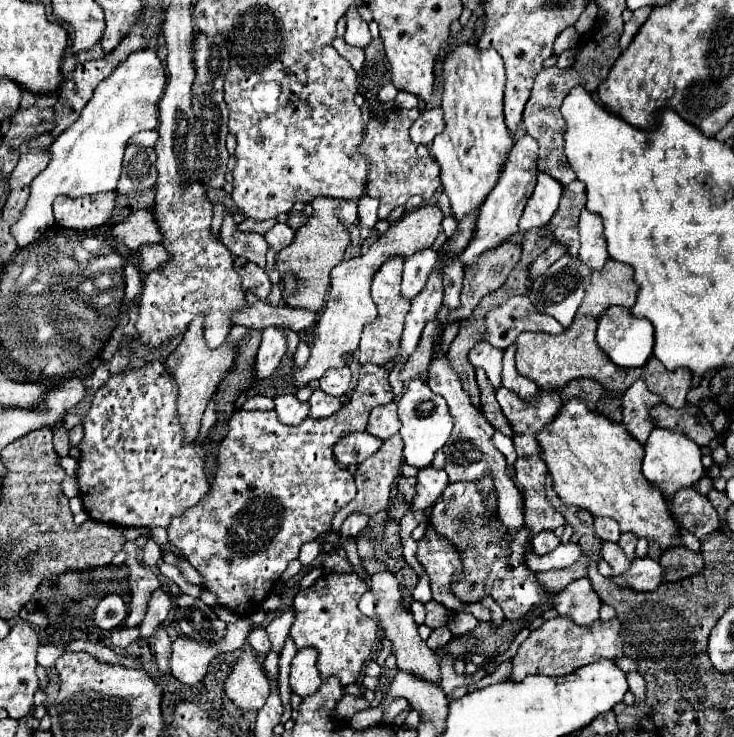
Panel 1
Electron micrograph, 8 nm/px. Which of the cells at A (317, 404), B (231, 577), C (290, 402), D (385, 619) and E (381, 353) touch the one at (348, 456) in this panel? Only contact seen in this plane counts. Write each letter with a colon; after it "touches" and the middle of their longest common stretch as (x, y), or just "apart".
A: apart
B: touches (337, 441)
C: apart
D: apart
E: apart

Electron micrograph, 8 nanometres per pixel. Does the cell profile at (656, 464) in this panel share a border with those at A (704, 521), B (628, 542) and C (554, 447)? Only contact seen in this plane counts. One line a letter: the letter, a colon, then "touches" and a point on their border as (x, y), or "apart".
A: touches (678, 489)
B: apart
C: touches (648, 480)

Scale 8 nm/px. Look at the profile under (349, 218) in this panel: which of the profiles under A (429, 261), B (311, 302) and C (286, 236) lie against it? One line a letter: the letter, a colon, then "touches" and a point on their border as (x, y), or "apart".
A: apart
B: touches (342, 223)
C: apart

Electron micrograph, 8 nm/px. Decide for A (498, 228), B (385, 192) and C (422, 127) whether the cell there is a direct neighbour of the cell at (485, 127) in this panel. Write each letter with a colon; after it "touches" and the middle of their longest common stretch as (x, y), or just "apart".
A: touches (497, 180)
B: touches (438, 168)
C: touches (444, 124)

